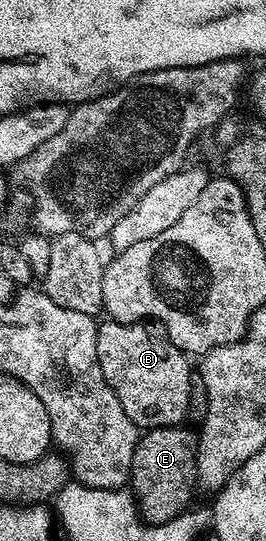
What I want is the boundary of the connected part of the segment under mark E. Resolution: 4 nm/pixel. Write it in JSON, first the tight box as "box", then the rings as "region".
{"box":[129,426,199,524],"region":[[[187,426],[148,428],[133,450],[129,491],[139,506],[139,515],[149,524],[168,524],[182,517],[191,495],[197,492],[199,437]]]}

